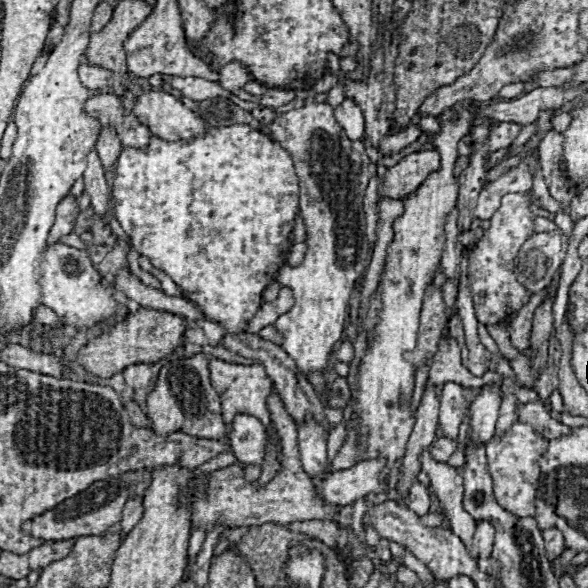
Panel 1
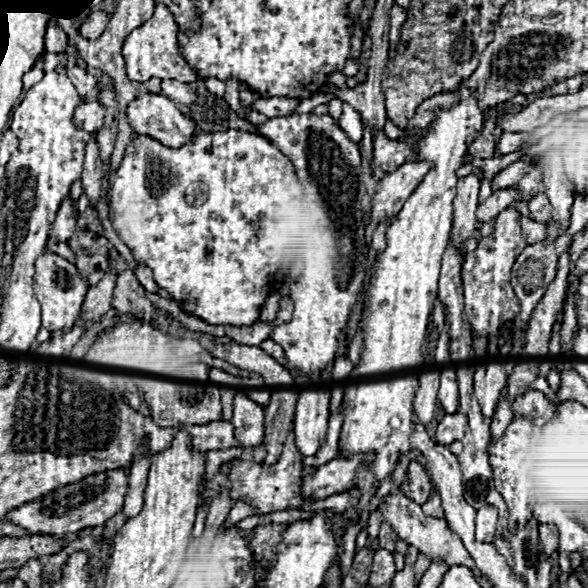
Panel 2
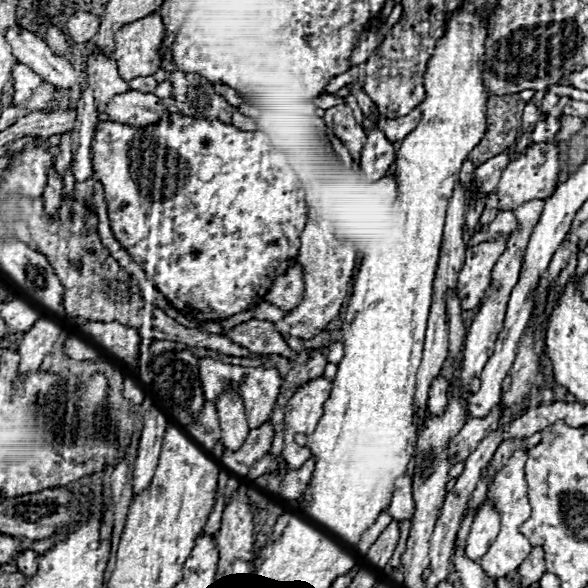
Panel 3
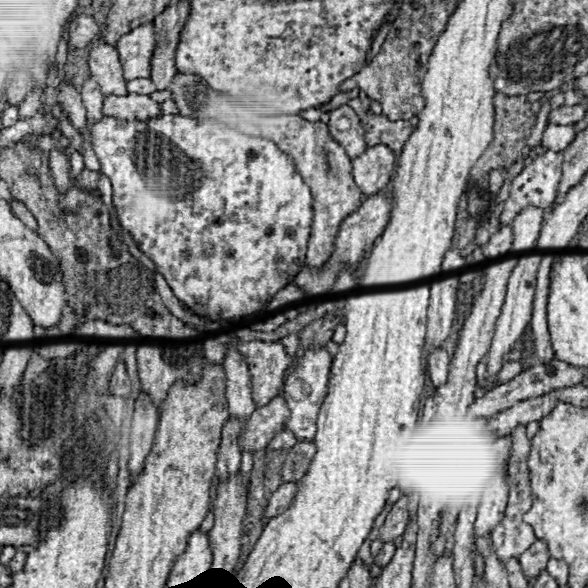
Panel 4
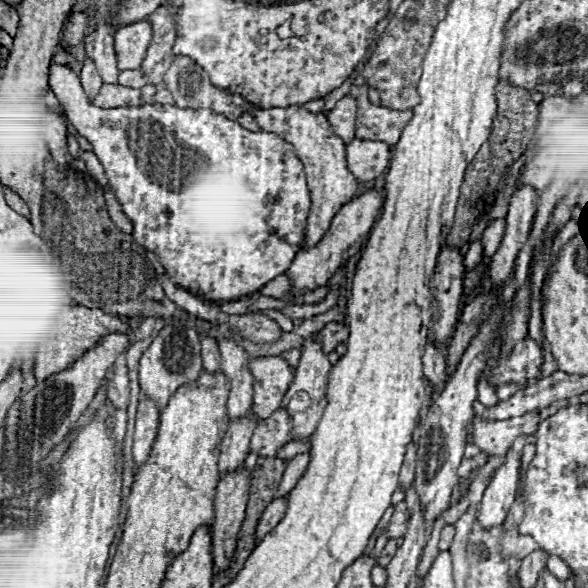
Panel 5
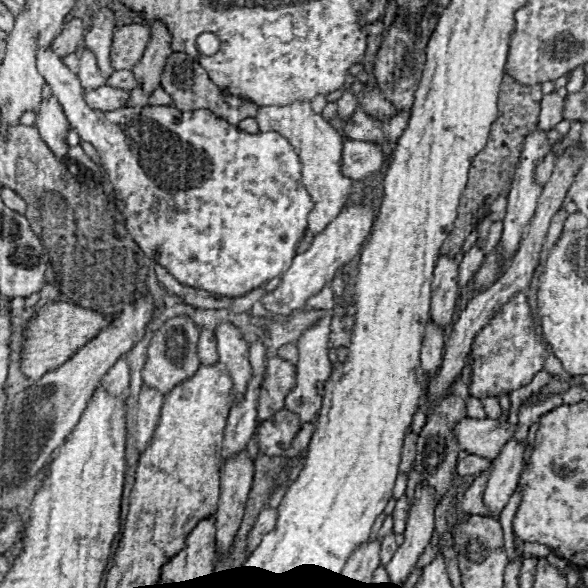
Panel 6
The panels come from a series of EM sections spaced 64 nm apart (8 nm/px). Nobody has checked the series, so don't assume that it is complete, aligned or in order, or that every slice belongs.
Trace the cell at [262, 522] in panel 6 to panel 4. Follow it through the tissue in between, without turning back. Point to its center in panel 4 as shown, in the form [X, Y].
[280, 501]

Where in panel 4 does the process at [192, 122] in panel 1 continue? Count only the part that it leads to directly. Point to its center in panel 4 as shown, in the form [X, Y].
[131, 108]

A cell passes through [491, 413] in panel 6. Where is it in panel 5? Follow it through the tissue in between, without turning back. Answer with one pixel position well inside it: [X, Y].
[487, 396]

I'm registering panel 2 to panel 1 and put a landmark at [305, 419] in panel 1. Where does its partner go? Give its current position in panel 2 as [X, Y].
[306, 402]

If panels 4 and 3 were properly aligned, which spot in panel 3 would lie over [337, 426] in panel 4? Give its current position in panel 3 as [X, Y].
[330, 446]

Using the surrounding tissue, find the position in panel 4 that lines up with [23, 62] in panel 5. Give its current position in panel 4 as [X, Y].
[24, 71]

